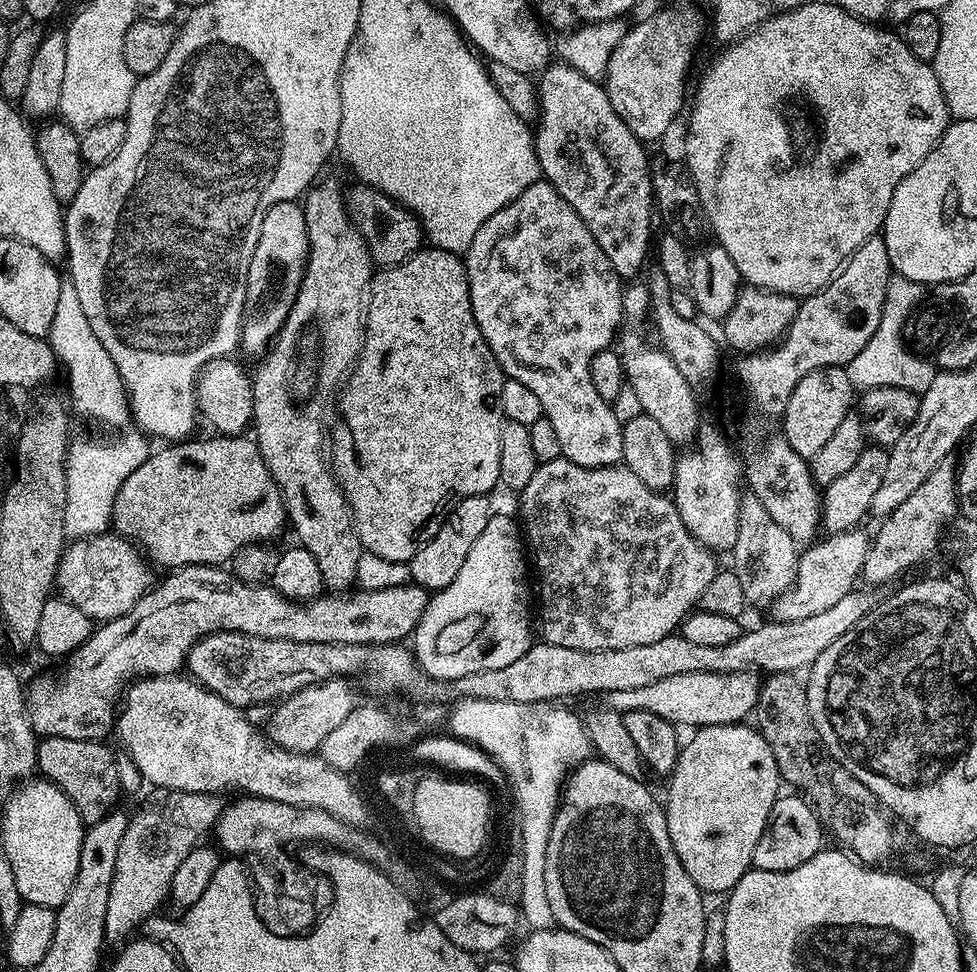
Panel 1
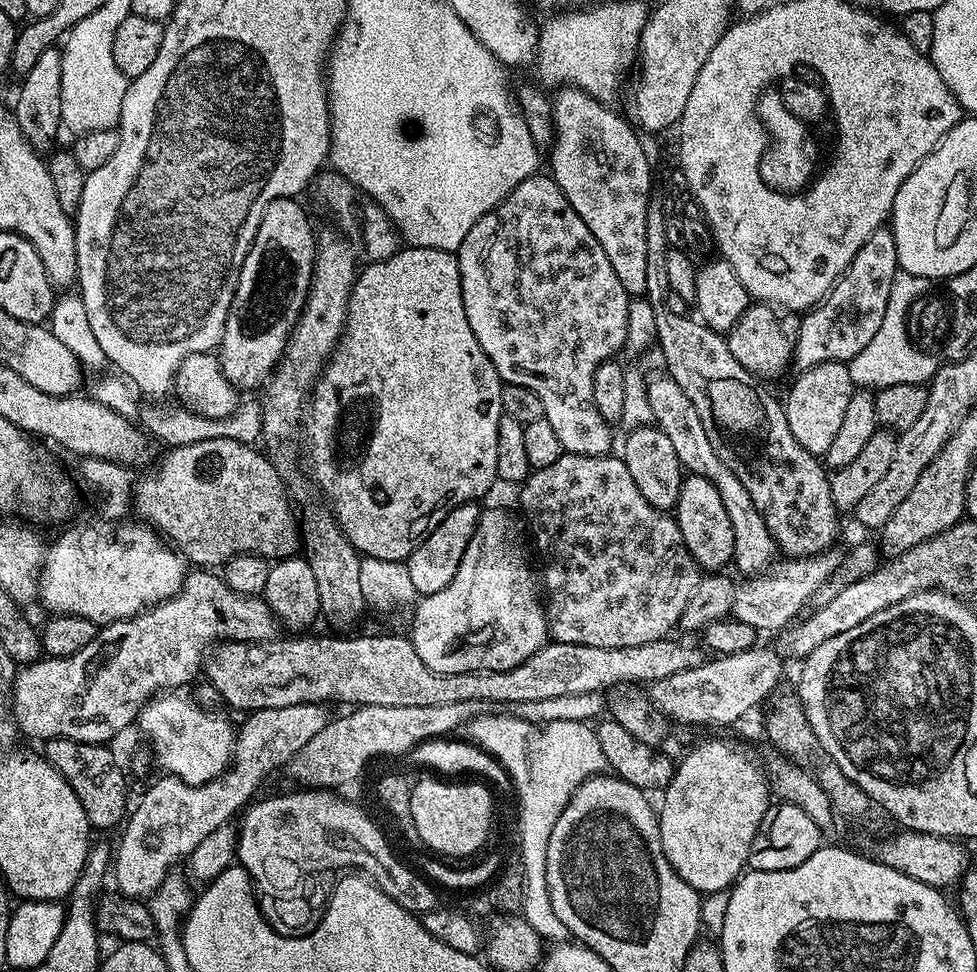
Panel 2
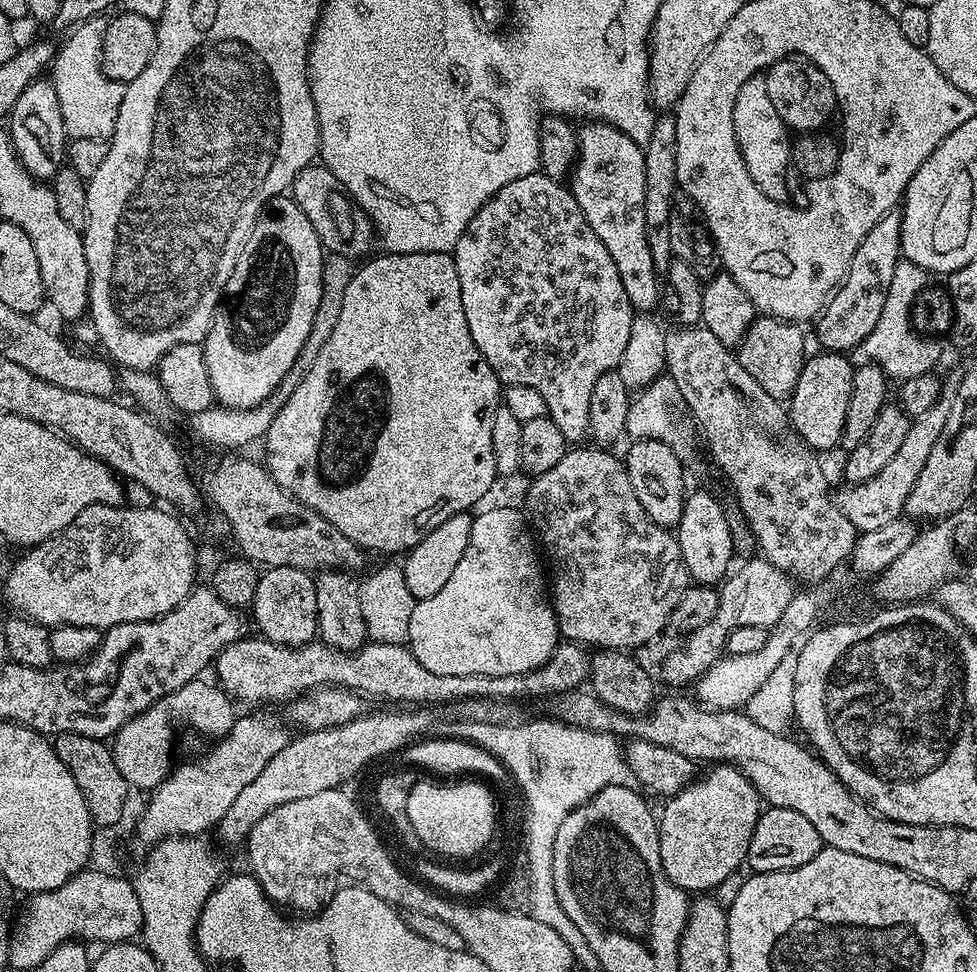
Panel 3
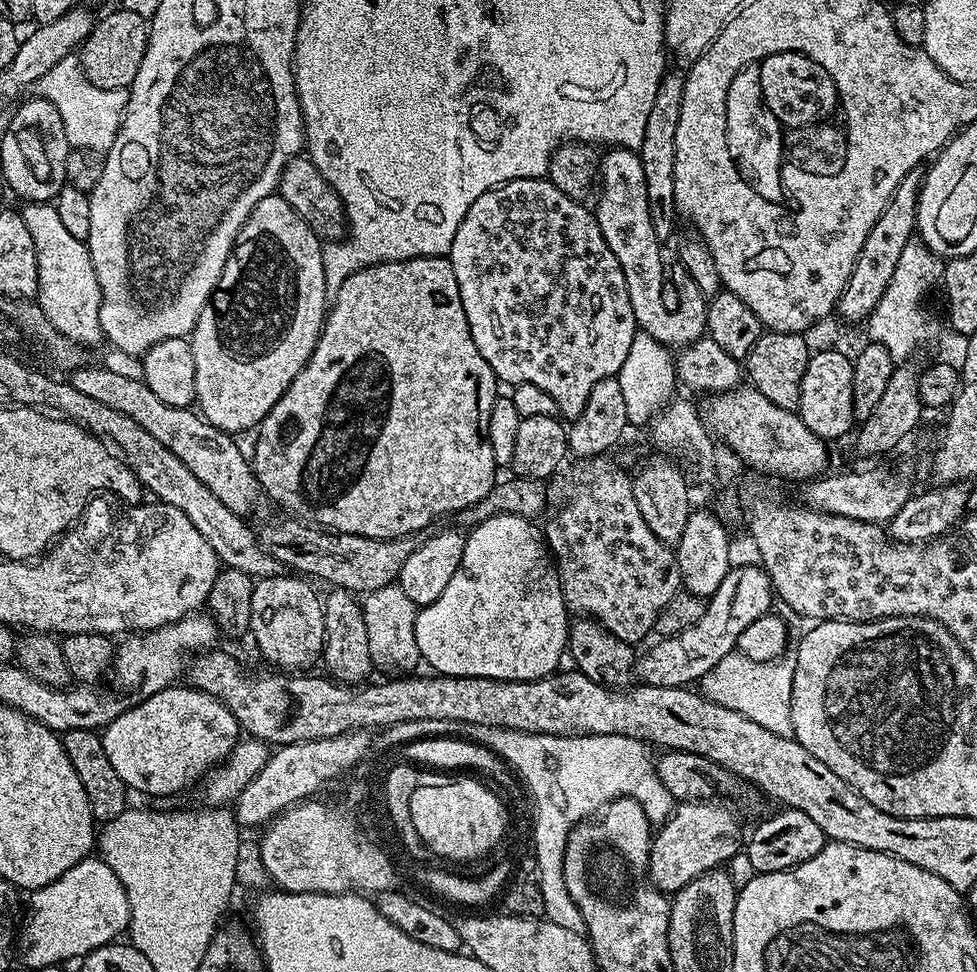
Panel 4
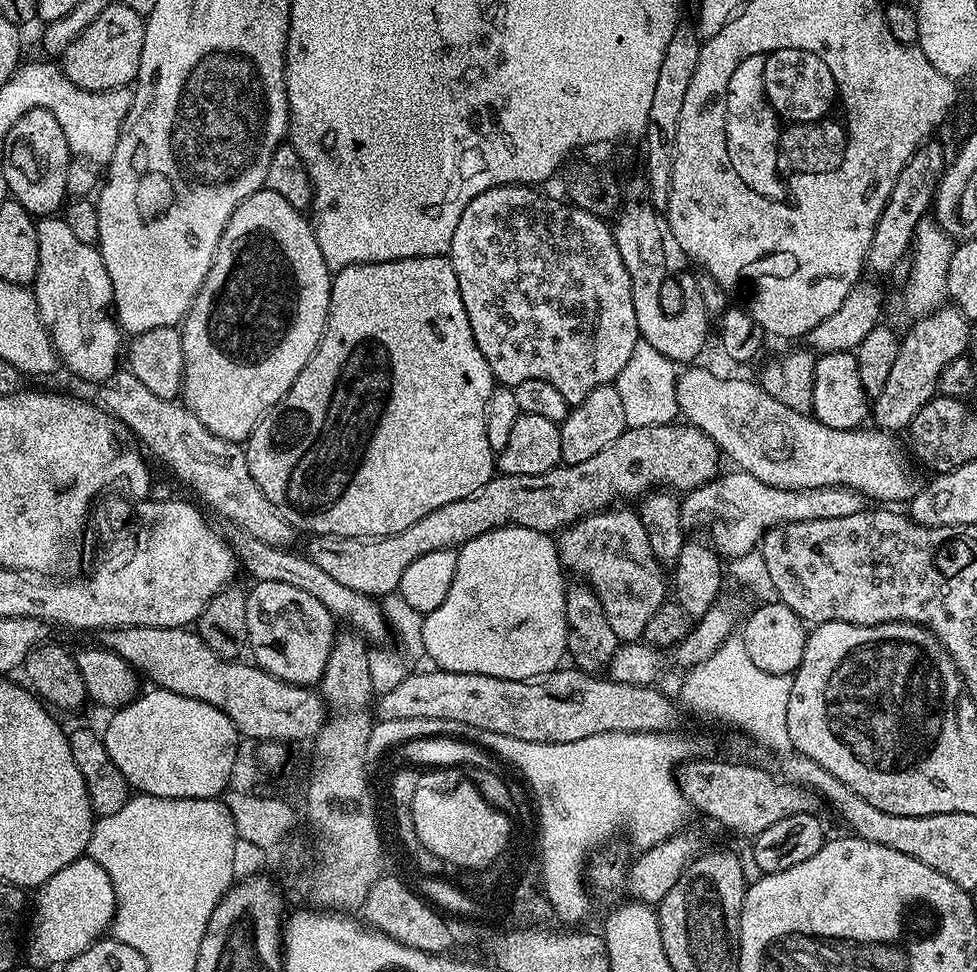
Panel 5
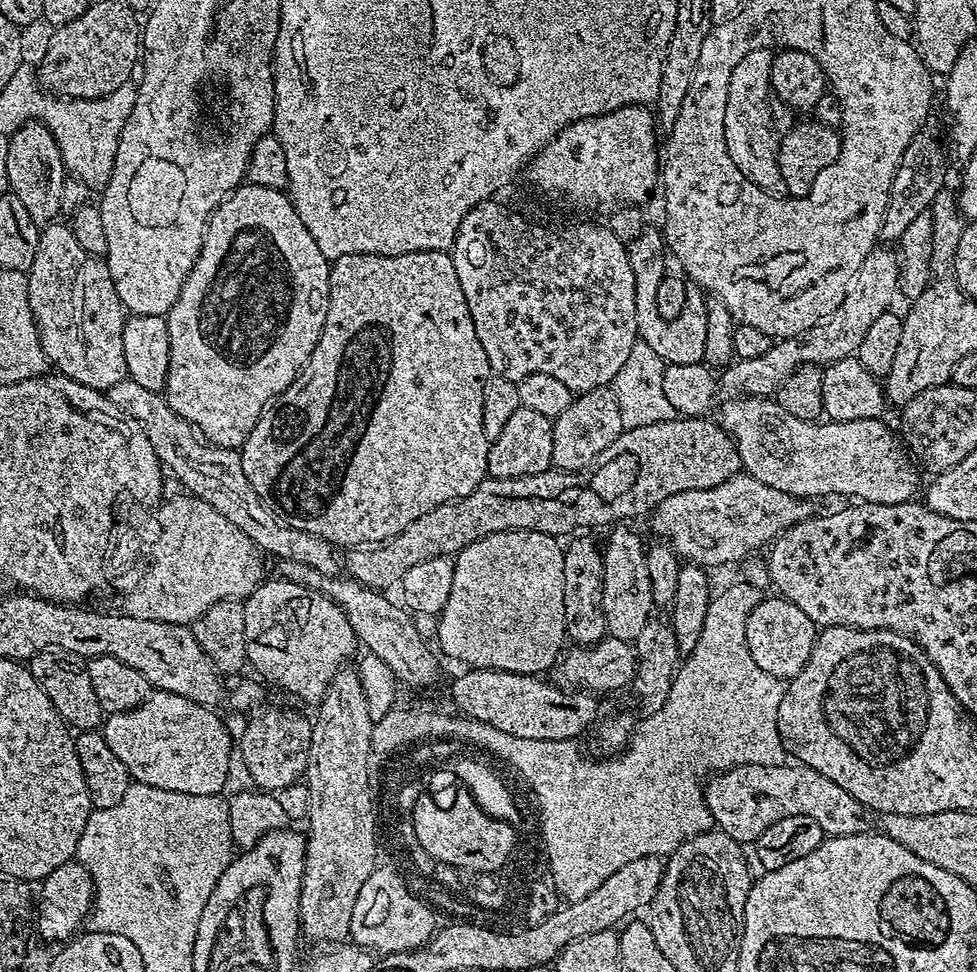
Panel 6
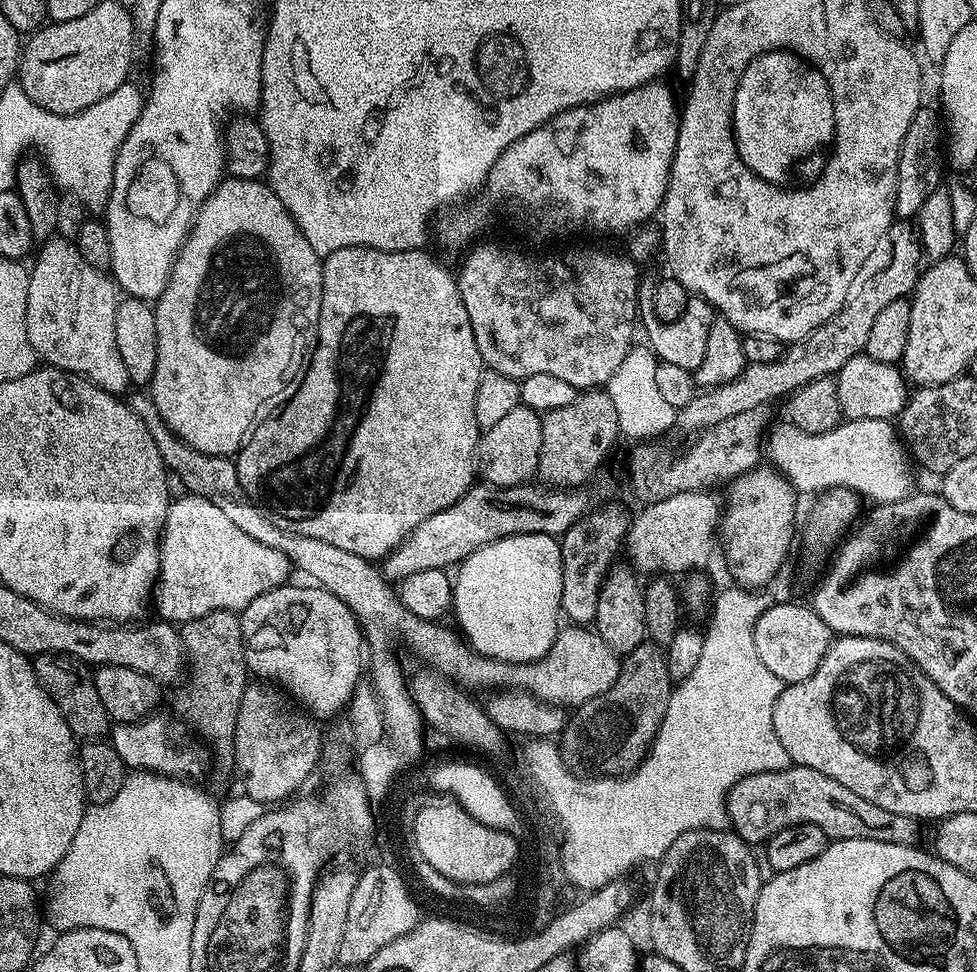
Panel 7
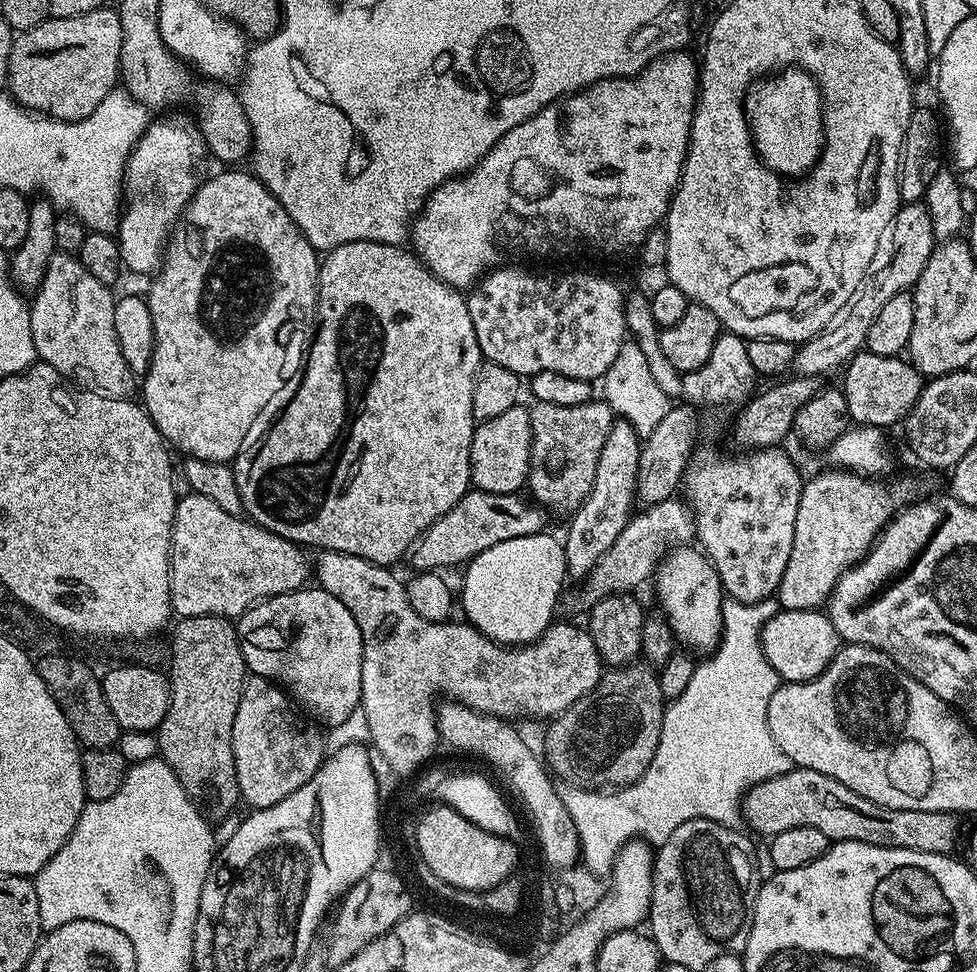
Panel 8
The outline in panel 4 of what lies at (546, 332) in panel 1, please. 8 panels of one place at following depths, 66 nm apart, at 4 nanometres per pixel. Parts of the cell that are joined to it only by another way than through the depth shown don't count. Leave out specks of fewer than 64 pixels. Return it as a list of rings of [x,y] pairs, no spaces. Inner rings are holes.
[[[518,178],[497,188],[491,188],[482,194],[466,210],[466,218],[458,226],[454,234],[454,242],[450,246],[447,259],[452,262],[454,278],[458,278],[458,294],[462,298],[462,310],[466,310],[466,322],[470,326],[470,338],[474,338],[474,346],[478,346],[478,354],[490,362],[490,370],[494,370],[497,381],[517,384],[533,384],[546,390],[550,398],[554,398],[556,411],[565,421],[577,420],[586,410],[586,398],[590,398],[590,390],[602,382],[602,378],[617,376],[622,370],[622,362],[626,362],[626,353],[630,350],[630,342],[634,342],[638,327],[634,318],[634,311],[630,308],[630,299],[626,288],[626,278],[623,277],[622,266],[614,251],[610,250],[602,230],[599,229],[595,215],[583,208],[579,199],[572,199],[558,190],[547,178]]]

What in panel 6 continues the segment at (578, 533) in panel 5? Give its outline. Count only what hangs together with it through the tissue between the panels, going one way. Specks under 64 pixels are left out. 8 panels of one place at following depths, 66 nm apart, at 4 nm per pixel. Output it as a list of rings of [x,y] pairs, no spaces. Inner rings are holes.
[[[616,526],[611,529],[608,541],[603,541],[602,551],[604,553],[604,589],[602,590],[602,606],[606,614],[606,626],[608,635],[635,642],[638,634],[642,634],[646,622],[653,619],[654,605],[651,598],[650,575],[647,569],[646,544],[640,541],[640,536],[636,532],[631,532],[631,527]]]

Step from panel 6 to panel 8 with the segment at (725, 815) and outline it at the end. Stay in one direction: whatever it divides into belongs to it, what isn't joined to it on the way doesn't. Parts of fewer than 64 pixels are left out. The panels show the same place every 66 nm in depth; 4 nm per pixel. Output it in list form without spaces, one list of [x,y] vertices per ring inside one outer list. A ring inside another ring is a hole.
[[[795,766],[786,774],[758,782],[744,793],[742,820],[765,838],[782,834],[782,830],[794,830],[794,826],[814,826],[814,830],[822,830],[822,834],[826,834],[829,842],[853,840],[887,848],[942,853],[955,846],[956,831],[960,828],[955,812],[894,810],[878,806],[878,802],[870,802],[854,794],[854,790],[842,786],[842,782],[834,782],[834,778],[826,774],[818,774],[818,770]]]

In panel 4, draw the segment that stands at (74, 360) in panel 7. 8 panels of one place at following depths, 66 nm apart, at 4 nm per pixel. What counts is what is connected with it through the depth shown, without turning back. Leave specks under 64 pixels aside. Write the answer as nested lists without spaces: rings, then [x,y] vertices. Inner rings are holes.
[[[25,203],[19,209],[20,217],[34,238],[38,254],[38,290],[36,300],[45,312],[52,328],[66,338],[73,339],[76,345],[96,344],[102,340],[100,330],[100,287],[98,274],[94,274],[94,262],[88,253],[88,245],[74,238],[62,226],[55,203]]]

